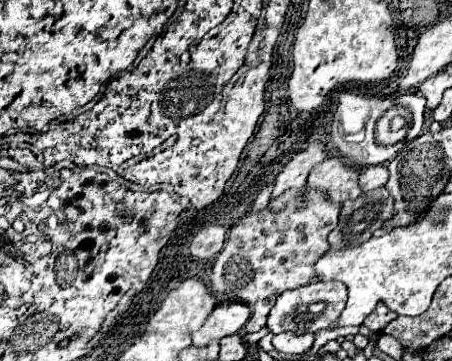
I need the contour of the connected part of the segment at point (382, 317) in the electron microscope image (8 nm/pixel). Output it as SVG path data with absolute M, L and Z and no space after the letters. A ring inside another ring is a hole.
M379 302L379 304L375 306L375 310L365 318L363 324L365 324L369 330L373 330L373 332L381 332L393 318L397 318L397 314L391 312L391 310L387 310L387 306L385 306L383 302Z

